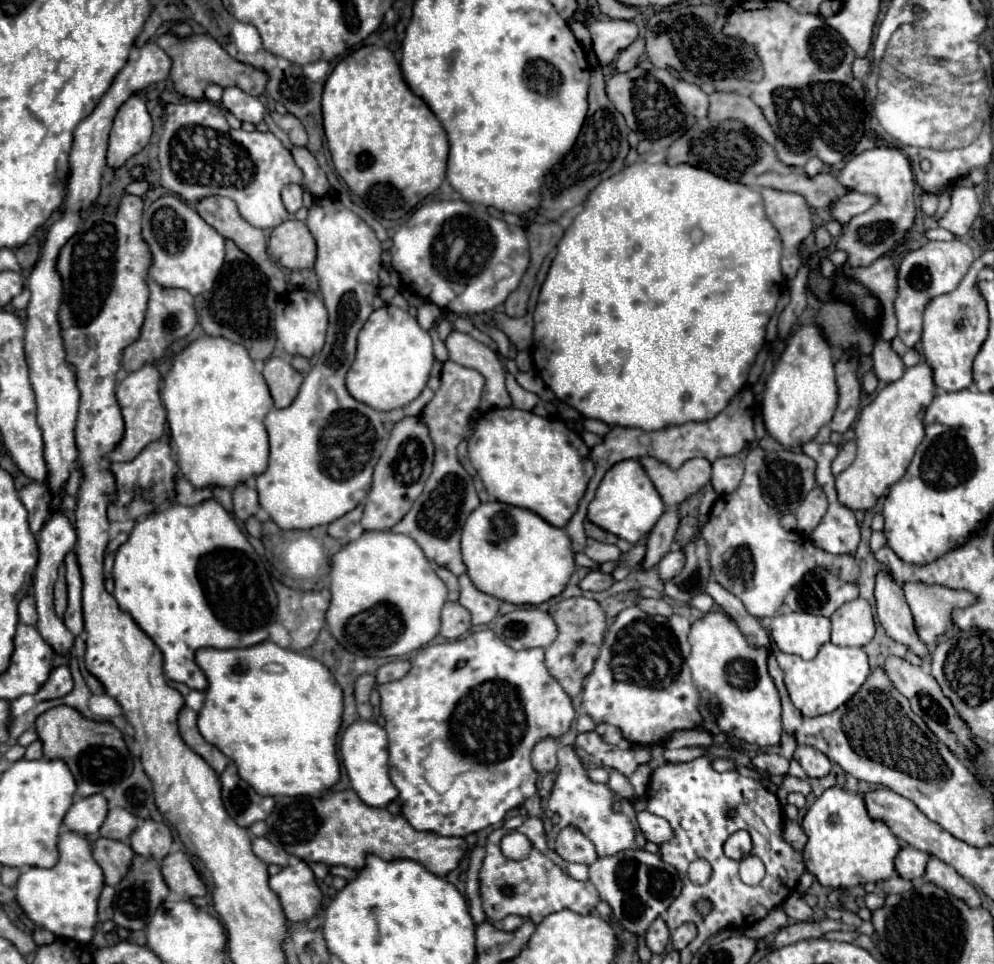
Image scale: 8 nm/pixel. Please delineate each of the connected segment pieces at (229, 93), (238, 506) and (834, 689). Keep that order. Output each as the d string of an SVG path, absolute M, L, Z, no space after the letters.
M232 86L232 88L224 88L224 96L222 96L222 106L232 112L240 122L252 122L252 124L258 124L264 120L264 114L266 114L266 108L264 104L246 94L244 90Z
M242 482L236 488L232 488L232 500L234 500L234 514L240 520L250 518L258 510L258 496L252 484Z
M832 642L824 644L820 648L818 656L810 662L802 660L800 656L784 654L784 652L776 652L776 660L778 660L780 670L784 672L784 684L786 684L786 690L788 690L792 704L806 718L834 712L836 708L846 704L860 690L860 686L866 682L866 678L870 676L868 656L862 648L836 646Z

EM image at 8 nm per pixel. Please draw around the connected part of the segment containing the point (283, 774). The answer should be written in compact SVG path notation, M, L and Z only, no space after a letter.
M264 640L250 648L200 648L196 664L208 680L206 700L198 712L198 730L238 766L240 778L262 796L320 796L340 778L336 734L342 720L342 692L328 668L302 652Z

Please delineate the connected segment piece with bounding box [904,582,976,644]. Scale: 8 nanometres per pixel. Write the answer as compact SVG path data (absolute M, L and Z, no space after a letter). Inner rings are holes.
M906 582L904 592L910 602L916 634L926 644L934 644L940 634L952 628L952 608L970 606L976 600L970 592L924 582Z

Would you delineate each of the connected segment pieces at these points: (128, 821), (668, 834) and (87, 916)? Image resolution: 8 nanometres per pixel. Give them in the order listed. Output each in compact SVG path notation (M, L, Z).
M116 806L108 810L108 816L100 828L100 836L126 842L136 826L138 826L138 818L132 816L128 810Z
M638 812L636 820L638 820L638 826L640 826L640 832L644 834L644 838L648 842L662 844L662 842L672 838L672 828L664 818L654 816L650 812Z
M60 832L58 852L60 860L54 868L28 868L20 874L16 884L16 900L36 926L46 928L56 936L88 944L98 922L96 900L100 896L100 888L104 886L104 876L92 858L90 844L76 832Z

